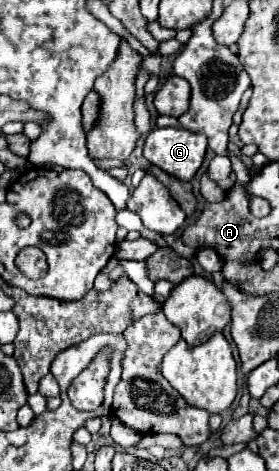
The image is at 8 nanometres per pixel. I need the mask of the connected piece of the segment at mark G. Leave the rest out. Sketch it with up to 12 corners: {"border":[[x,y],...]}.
{"border":[[182,127],[152,129],[144,157],[190,181],[206,139]]}

